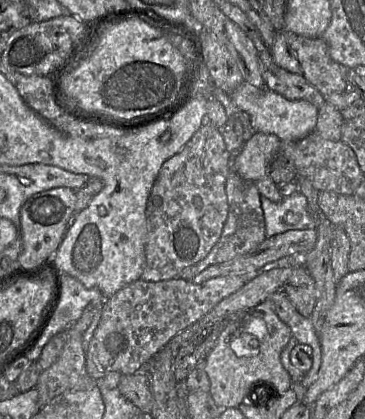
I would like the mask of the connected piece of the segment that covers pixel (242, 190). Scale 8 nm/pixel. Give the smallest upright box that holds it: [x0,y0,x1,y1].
[175,168,266,280]

